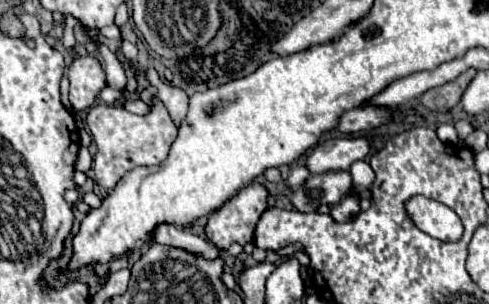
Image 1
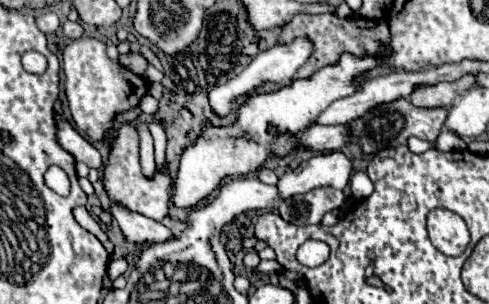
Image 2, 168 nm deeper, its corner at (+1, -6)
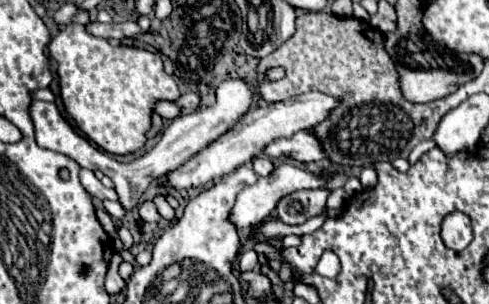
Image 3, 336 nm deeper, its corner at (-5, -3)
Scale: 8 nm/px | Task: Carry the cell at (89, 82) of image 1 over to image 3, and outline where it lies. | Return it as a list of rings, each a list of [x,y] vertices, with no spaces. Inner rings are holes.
[[[71,23],[65,31],[49,43],[49,55],[57,61],[57,75],[59,75],[59,95],[65,105],[69,117],[73,117],[79,131],[93,141],[99,149],[111,155],[129,155],[145,147],[147,131],[151,129],[151,115],[155,103],[161,99],[177,101],[181,97],[179,87],[171,75],[163,71],[163,61],[157,53],[139,47],[125,47],[125,45],[111,45],[107,39],[89,35],[85,25]]]

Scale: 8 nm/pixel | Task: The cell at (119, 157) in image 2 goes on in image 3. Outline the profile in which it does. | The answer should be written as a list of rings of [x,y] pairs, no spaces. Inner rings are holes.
[[[145,201],[143,207],[139,207],[139,217],[143,221],[147,221],[147,223],[157,223],[161,219],[159,213],[157,213],[157,209],[155,209],[155,205],[151,201]]]

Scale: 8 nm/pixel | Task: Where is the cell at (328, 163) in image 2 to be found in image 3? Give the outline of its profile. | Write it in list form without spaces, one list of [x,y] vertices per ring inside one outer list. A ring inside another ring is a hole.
[[[279,165],[277,169],[273,169],[267,177],[259,177],[257,183],[253,185],[247,185],[239,195],[237,195],[237,201],[231,209],[231,215],[229,215],[229,221],[237,227],[237,229],[243,229],[243,227],[253,227],[253,225],[259,225],[263,223],[275,209],[277,201],[281,197],[285,197],[287,193],[293,193],[293,191],[299,191],[299,189],[317,189],[323,185],[323,177],[319,175],[313,175],[305,169],[299,169],[295,165]]]

